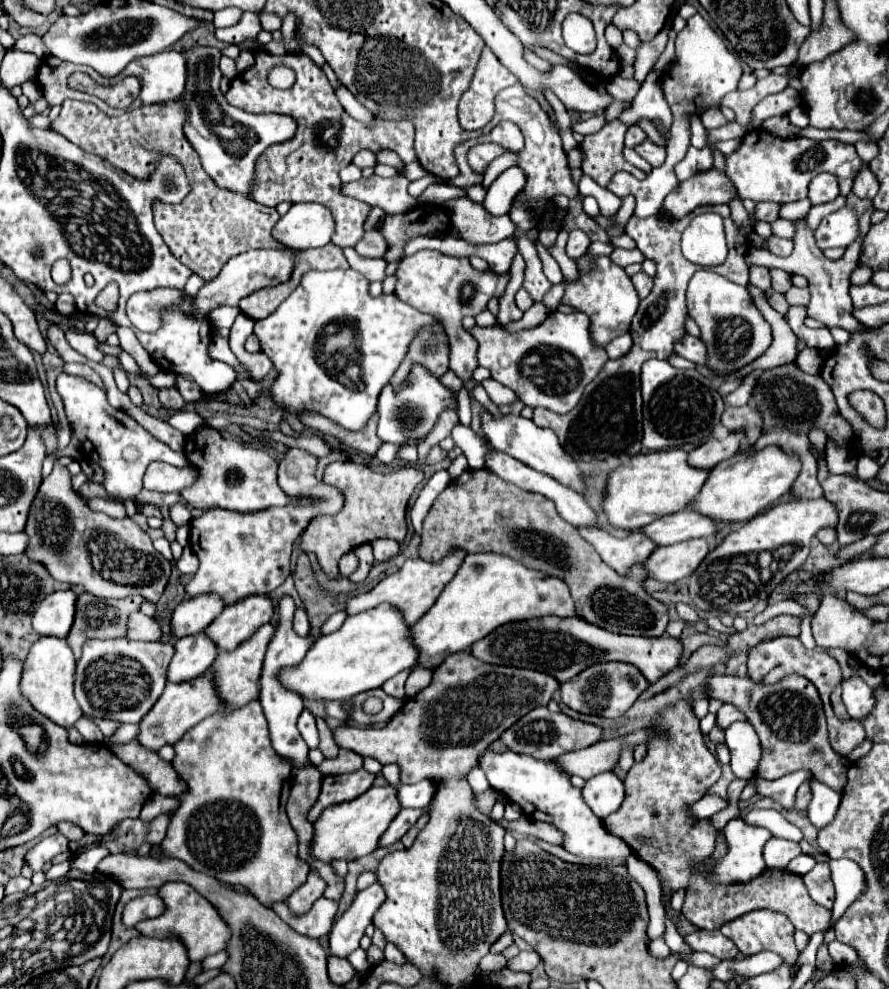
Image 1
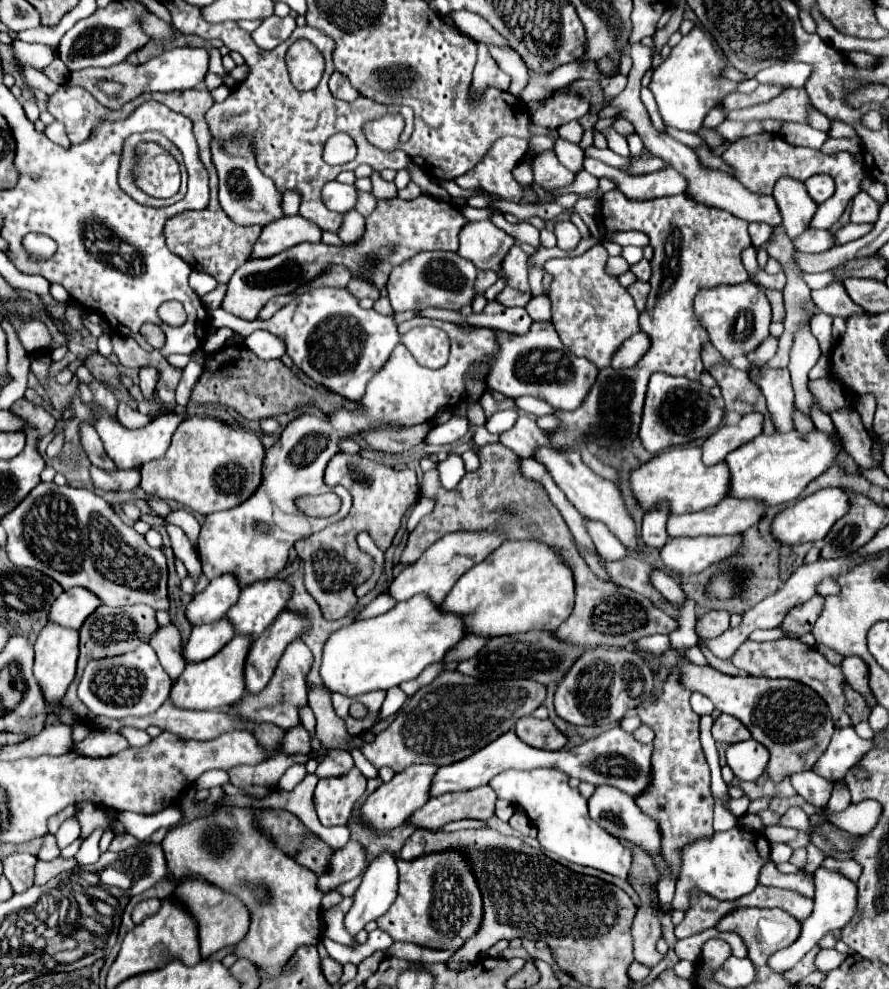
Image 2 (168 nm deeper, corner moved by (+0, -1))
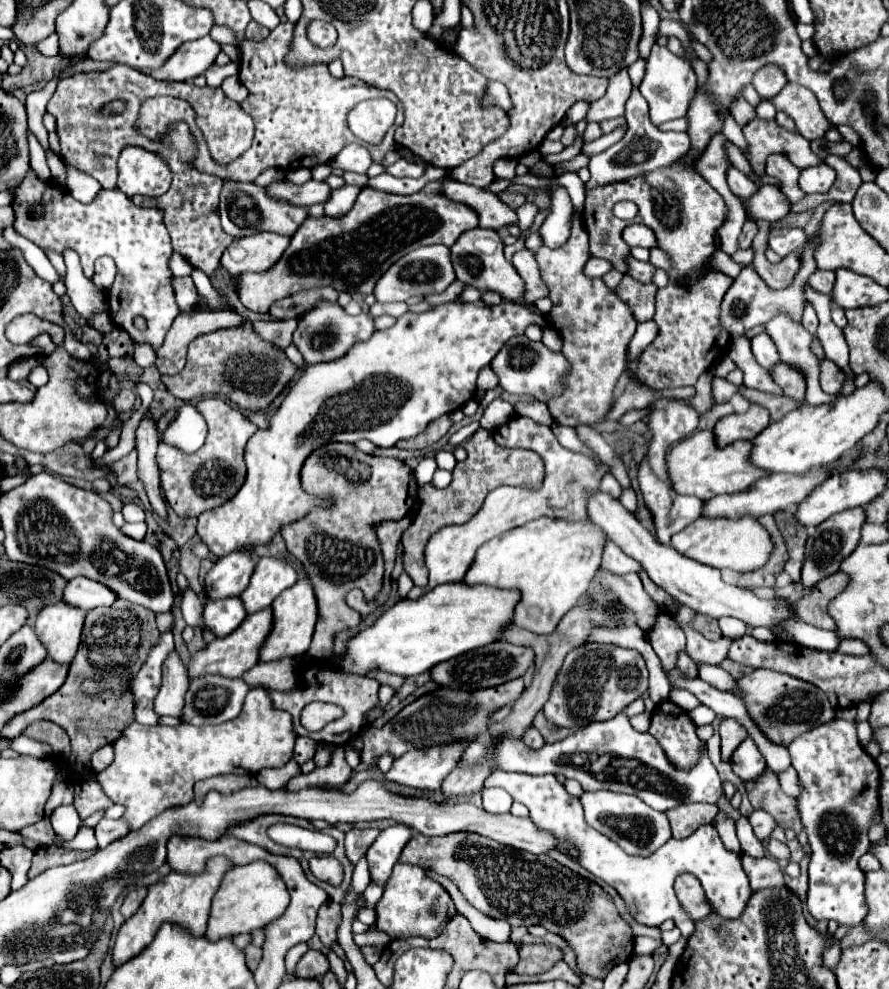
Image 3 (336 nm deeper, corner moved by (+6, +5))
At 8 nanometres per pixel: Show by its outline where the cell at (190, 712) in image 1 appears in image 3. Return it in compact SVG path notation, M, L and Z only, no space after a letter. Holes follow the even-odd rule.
M264 609L262 613L248 615L234 633L230 633L224 639L214 639L206 647L198 649L190 657L190 665L188 665L190 679L204 677L204 675L222 675L228 679L242 677L244 671L252 669L258 663L258 649L260 649L262 641L266 639L266 633L270 633L270 621L272 621L272 609Z

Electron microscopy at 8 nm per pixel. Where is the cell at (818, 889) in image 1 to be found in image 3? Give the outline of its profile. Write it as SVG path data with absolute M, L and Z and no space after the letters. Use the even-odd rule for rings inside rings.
M744 855L742 865L746 869L746 875L750 879L750 887L754 891L766 889L766 887L784 887L784 873L780 871L778 863L774 859L754 859Z

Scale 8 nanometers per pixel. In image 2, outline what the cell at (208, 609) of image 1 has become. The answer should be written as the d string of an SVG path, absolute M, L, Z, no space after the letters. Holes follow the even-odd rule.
M220 575L212 579L210 585L202 593L196 593L186 607L188 621L202 625L222 619L240 597L240 591L242 587L240 583L236 583L236 575Z

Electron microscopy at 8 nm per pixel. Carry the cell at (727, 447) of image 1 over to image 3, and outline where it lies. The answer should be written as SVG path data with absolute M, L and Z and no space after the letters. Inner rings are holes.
M750 405L746 413L726 415L714 427L716 445L726 447L728 443L740 439L754 439L768 423L770 423L770 415L760 405Z

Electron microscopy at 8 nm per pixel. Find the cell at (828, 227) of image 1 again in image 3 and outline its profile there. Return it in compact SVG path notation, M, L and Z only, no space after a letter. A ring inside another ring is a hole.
M774 229L770 233L770 247L786 257L788 253L792 253L794 249L800 249L808 243L808 235L804 229Z

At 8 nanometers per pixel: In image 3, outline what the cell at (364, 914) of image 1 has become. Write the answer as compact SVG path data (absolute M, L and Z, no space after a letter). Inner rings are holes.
M394 825L384 829L378 839L370 845L366 859L370 867L370 879L378 885L386 885L386 881L392 875L392 867L400 857L400 851L410 839L410 827L406 825Z

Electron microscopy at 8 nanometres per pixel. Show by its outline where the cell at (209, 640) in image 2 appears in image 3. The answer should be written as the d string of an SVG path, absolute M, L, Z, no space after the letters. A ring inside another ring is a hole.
M228 597L222 601L208 601L204 607L204 623L210 633L216 635L216 639L226 637L232 633L242 619L246 617L246 611L242 611L240 597Z

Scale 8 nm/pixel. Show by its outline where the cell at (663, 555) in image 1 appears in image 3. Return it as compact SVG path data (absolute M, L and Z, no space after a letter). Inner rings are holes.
M700 517L694 523L690 523L686 529L682 529L680 533L672 535L670 545L678 553L682 553L698 563L704 563L704 565L710 565L716 569L732 569L732 571L740 571L740 573L762 567L768 561L768 555L772 551L770 535L754 517L742 517L738 521L726 521L722 517L718 517L714 521L706 521L704 517Z

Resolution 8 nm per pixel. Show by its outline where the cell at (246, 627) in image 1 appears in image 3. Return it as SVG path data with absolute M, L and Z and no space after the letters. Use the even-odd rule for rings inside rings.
M274 557L258 559L250 585L240 595L246 613L250 615L270 607L272 601L294 583L296 583L296 571L284 559Z

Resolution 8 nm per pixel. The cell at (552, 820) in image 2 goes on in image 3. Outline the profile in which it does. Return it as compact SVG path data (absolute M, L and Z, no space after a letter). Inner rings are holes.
M492 771L492 775L486 779L484 787L502 787L506 789L514 801L520 801L528 807L530 819L540 831L552 833L558 837L556 843L566 847L576 847L578 855L576 861L594 873L596 877L604 879L608 885L612 885L626 901L630 913L636 917L638 923L644 925L662 925L666 919L674 919L674 923L680 927L682 935L688 939L695 930L697 921L691 919L678 905L678 899L674 895L674 879L678 873L690 871L694 873L700 883L704 885L706 897L712 901L712 907L718 915L726 919L734 919L742 913L746 907L746 901L752 895L752 889L748 885L748 877L742 869L742 857L740 853L728 851L718 835L718 831L712 825L698 827L690 837L686 839L670 839L666 841L656 853L650 857L638 857L638 855L626 855L614 841L586 825L582 815L582 805L578 797L572 797L562 783L556 781L554 775L526 775L526 773L508 773L508 771Z

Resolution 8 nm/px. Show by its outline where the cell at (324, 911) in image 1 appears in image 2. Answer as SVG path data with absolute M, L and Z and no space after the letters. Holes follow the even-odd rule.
M346 897L340 905L332 907L330 911L324 911L322 913L322 921L324 921L324 927L322 927L322 935L332 939L332 941L338 941L342 945L356 945L356 939L352 935L348 935L346 927L344 927L344 915L348 913L348 909L352 907L354 899L352 897Z

